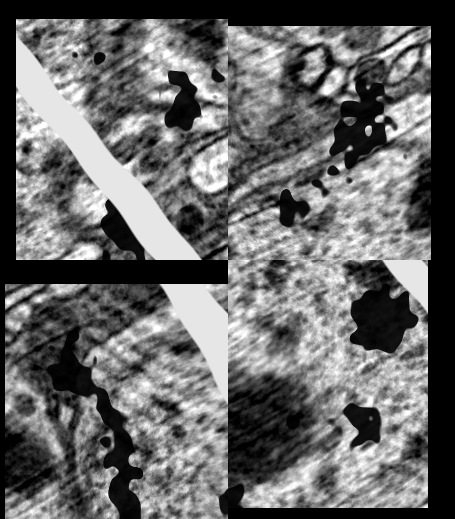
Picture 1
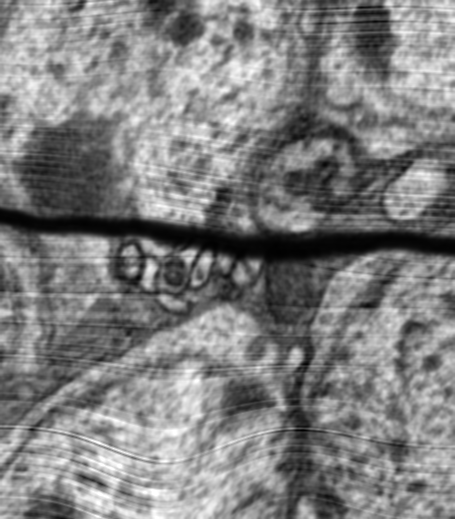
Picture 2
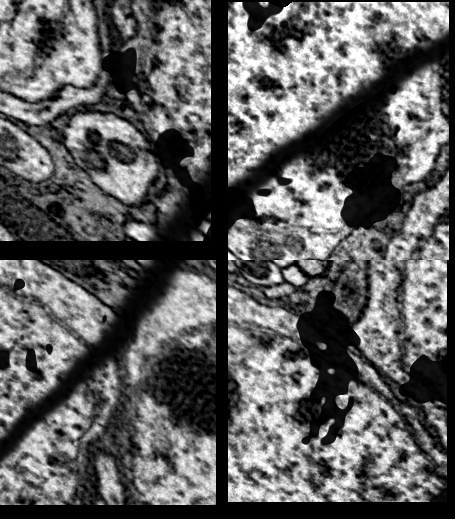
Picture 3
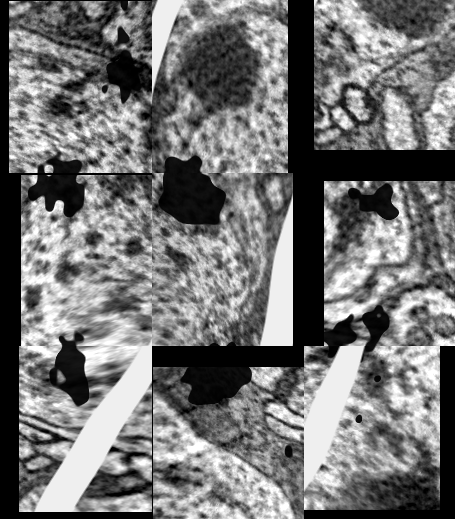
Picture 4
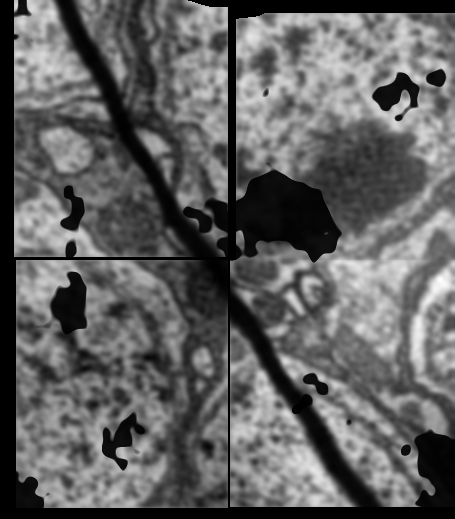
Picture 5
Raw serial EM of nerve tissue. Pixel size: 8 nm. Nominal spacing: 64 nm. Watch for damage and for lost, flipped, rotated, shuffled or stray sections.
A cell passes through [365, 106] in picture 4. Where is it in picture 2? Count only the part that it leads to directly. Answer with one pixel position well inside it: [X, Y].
[129, 260]

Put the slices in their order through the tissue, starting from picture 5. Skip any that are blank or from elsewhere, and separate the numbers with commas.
5, 2, 1, 4, 3

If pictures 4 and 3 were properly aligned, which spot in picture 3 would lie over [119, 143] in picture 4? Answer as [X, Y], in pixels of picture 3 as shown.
[367, 452]

